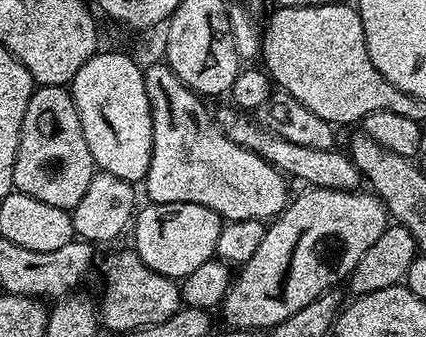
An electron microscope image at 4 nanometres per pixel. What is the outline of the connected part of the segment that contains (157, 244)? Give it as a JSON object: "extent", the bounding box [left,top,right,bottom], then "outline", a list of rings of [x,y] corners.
{"extent":[130,203,221,281],"outline":[[[148,203],[137,210],[130,236],[136,242],[133,244],[138,257],[151,271],[179,281],[216,255],[221,226],[220,215],[206,209],[206,205]]]}

